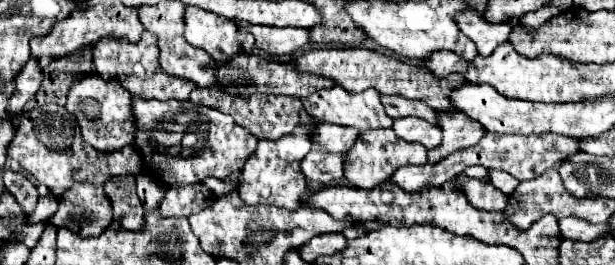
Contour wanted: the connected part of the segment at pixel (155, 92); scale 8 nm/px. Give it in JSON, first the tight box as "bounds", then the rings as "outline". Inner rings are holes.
{"bounds":[93,31,195,101],"outline":[[[143,31],[141,41],[139,43],[129,43],[123,39],[113,39],[113,37],[105,37],[101,41],[97,41],[93,45],[93,63],[95,63],[95,71],[103,77],[103,79],[121,79],[123,87],[137,97],[143,99],[179,99],[179,101],[187,101],[189,93],[195,89],[193,81],[181,79],[181,77],[171,77],[169,73],[165,73],[159,67],[159,49],[157,49],[157,41],[155,35],[151,31]]]}

